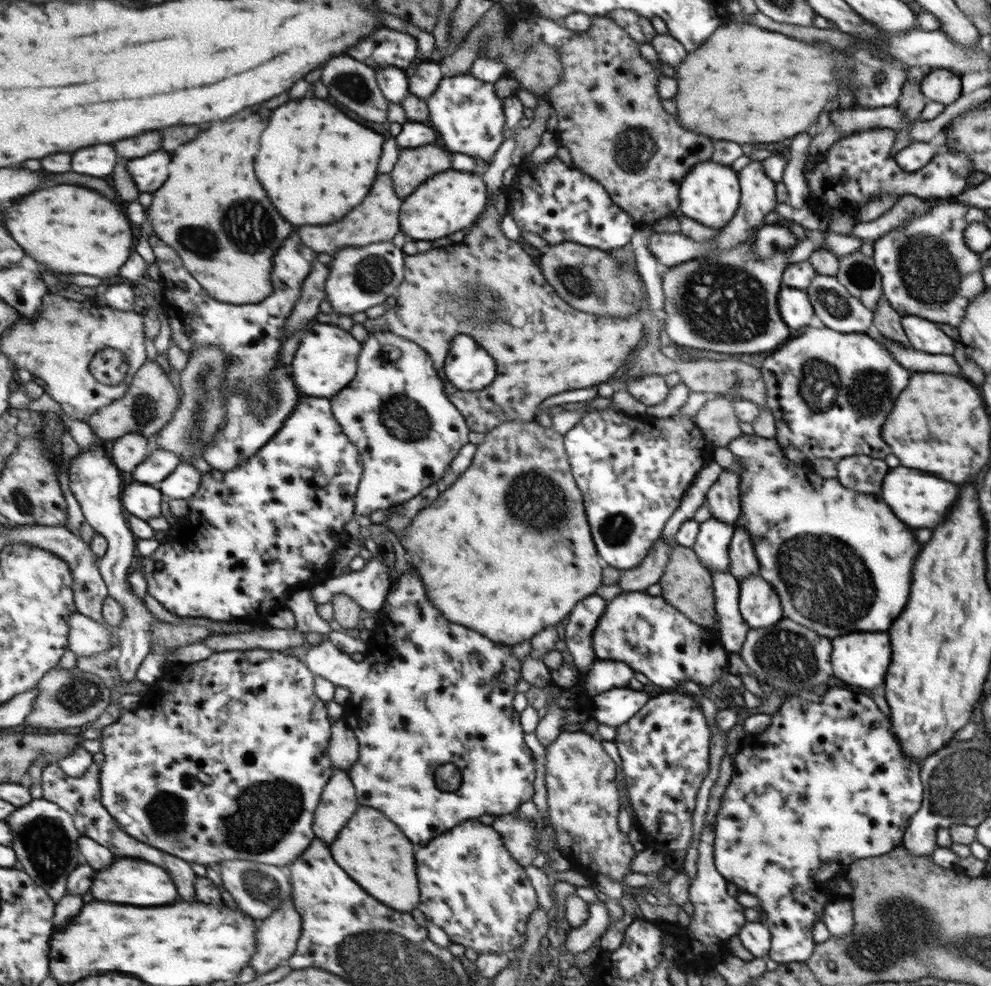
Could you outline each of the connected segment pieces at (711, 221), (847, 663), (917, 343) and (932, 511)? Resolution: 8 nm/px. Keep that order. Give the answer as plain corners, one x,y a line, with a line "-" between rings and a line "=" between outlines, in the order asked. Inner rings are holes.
703,161
695,165
695,170
683,177
683,190
678,190
678,208
683,216
695,220
703,226
719,229
731,220
739,205
739,186
735,172
716,162
=
863,632
863,634
847,634
841,638
833,638
831,652
832,676
845,684
859,688
875,688
883,684
885,668
891,660
889,638
885,632
=
909,314
900,317
900,325
915,350
927,354
953,354
953,340
949,340
933,322
=
891,468
889,474
883,477
880,492
878,494
882,501
898,518
903,518
903,522
907,522
909,528
935,528
947,514
949,506
955,502
957,498
957,486
951,482
945,482
941,478
935,476
927,476
921,470
913,470
913,468

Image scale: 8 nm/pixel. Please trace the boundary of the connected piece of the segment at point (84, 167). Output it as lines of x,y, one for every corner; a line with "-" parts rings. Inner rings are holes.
99,144
99,146
89,146
81,148
73,156
73,170
79,174
89,174
89,176
107,176
113,174
117,168
119,156
111,144

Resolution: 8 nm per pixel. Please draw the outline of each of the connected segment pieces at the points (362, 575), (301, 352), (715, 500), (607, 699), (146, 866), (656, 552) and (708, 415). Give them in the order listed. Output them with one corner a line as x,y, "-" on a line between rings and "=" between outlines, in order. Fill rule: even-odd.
372,556
357,572
314,583
312,597
319,605
332,601
336,594
347,593
363,610
374,614
382,608
390,583
387,567
=
316,321
304,334
300,347
295,353
291,378
303,394
311,394
315,398
331,399
342,393
342,390
355,380
356,358
359,350
361,350
361,344
351,336
349,331
337,327
333,322
=
722,471
706,492
705,502
713,518
733,525
742,514
741,477
=
623,688
609,689
591,696
592,709
588,712
591,718
617,728
633,717
647,701
649,694
642,690
=
123,857
121,860
117,860
113,866
109,866
107,870
97,872
91,892
97,900
133,904
133,906
165,906
165,904
173,904
179,900
177,886
171,880
169,872
161,866
155,866
155,864
139,860
139,858
=
660,537
641,564
634,566
633,569
622,571
616,582
617,586
625,592
645,592
648,586
657,583
660,579
671,550
672,546
=
713,395
699,408
693,422
701,428
707,442
715,447
725,447
741,437
735,416
734,408
725,396

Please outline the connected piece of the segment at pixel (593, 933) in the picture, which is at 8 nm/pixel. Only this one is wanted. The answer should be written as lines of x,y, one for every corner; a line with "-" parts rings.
587,903
587,921
579,928
572,928
567,932
565,950
572,955
586,951
589,947
597,943
599,936
605,932
609,925
613,925
607,915
603,903

